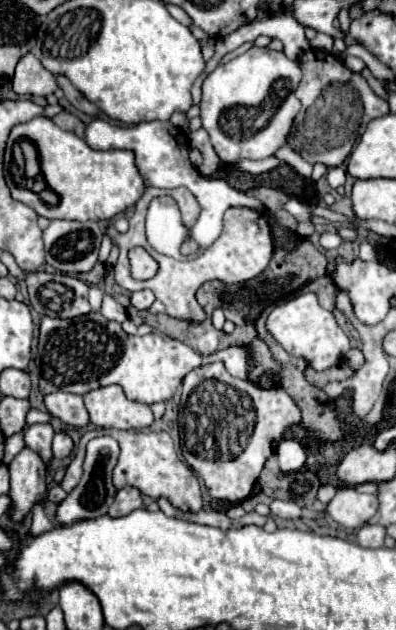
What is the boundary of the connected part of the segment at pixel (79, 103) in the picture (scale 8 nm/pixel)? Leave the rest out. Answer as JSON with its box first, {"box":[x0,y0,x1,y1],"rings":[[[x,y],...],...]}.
{"box":[55,75,99,115],"rings":[[[55,75],[55,79],[57,79],[57,85],[63,89],[67,101],[69,101],[75,109],[79,109],[79,111],[83,111],[83,113],[87,113],[87,115],[97,115],[97,113],[99,113],[99,107],[93,105],[91,101],[87,101],[87,99],[71,85],[71,81],[67,81],[67,77]]]}

